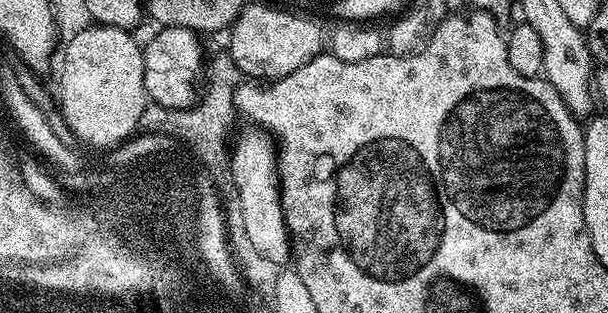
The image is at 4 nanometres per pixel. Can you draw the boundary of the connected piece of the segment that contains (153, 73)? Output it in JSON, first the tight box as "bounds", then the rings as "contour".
{"bounds":[142,26,203,110],"contour":[[[163,26],[157,31],[159,34],[154,34],[150,38],[150,43],[145,43],[142,55],[144,56],[144,88],[146,89],[147,99],[153,105],[163,106],[169,110],[189,110],[191,106],[195,105],[200,98],[200,89],[198,90],[198,77],[202,74],[202,42],[203,39],[199,35],[195,34],[194,31],[188,28],[176,28],[175,26]]]}

